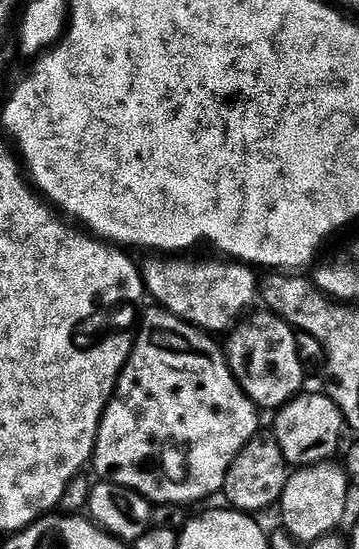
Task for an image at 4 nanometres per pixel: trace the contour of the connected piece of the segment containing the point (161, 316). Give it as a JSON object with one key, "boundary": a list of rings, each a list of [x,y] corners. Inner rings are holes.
{"boundary":[[[153,307],[149,314],[142,316],[139,321],[139,328],[136,330],[137,341],[132,342],[133,350],[123,367],[123,371],[117,380],[117,387],[113,390],[113,398],[105,406],[105,413],[101,417],[101,426],[97,432],[97,442],[93,448],[92,468],[97,468],[97,477],[106,481],[111,481],[115,485],[122,485],[128,489],[133,489],[141,494],[146,501],[157,505],[189,505],[192,501],[201,501],[204,497],[209,497],[212,493],[220,494],[225,488],[225,476],[227,471],[233,466],[241,450],[244,449],[248,441],[252,441],[258,436],[257,429],[257,409],[252,396],[243,388],[238,374],[230,369],[223,357],[223,349],[216,345],[214,338],[210,334],[202,331],[196,324],[183,321],[169,310],[160,307]]]}

